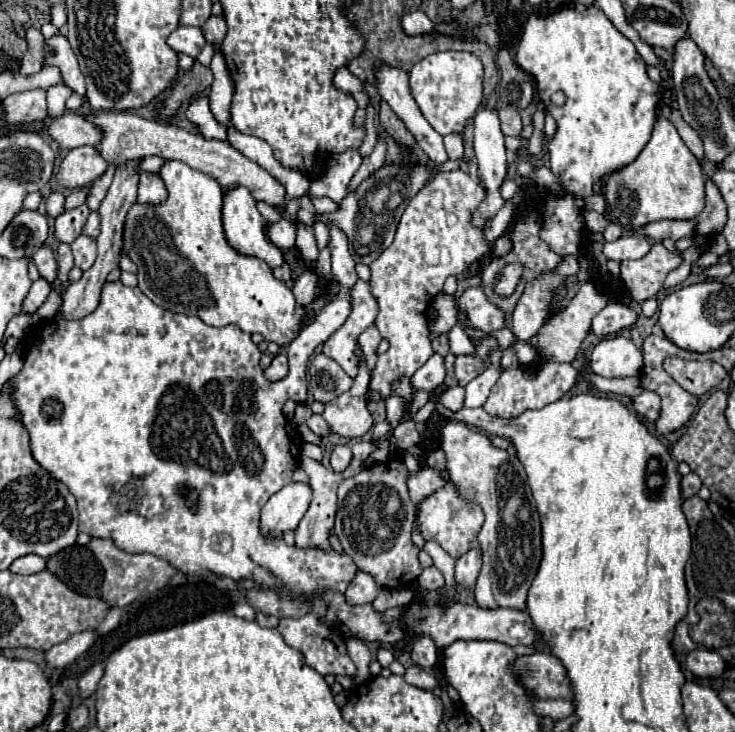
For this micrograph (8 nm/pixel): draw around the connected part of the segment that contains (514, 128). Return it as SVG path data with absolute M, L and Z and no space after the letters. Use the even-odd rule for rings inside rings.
M498 110L498 118L502 124L502 132L506 136L518 136L522 130L522 120L518 110Z

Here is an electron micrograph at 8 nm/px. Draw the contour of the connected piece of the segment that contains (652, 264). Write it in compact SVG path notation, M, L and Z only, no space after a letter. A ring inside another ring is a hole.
M654 242L650 252L640 260L622 262L622 280L628 286L636 302L644 302L662 288L668 272L678 268L682 254L666 250L660 242Z

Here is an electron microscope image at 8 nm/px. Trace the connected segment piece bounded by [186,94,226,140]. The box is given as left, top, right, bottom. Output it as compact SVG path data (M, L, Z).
M198 94L190 100L186 108L186 118L194 124L200 136L226 140L226 130L214 120L214 114L210 112L210 98L206 94Z

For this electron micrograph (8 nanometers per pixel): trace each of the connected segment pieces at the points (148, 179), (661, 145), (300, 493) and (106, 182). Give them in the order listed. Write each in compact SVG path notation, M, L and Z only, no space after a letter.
M142 172L138 182L138 204L158 206L166 200L166 186L162 186L162 178L152 172Z
M658 118L652 138L640 156L626 168L608 176L604 196L610 218L630 230L664 218L694 220L704 208L704 174L676 126L668 118Z
M292 482L276 492L260 512L260 530L266 538L282 538L284 532L296 530L298 522L310 506L312 490L300 482Z
M109 164L106 172L91 184L89 195L86 200L86 204L91 211L99 210L100 204L112 183L115 170L116 167L113 164Z

